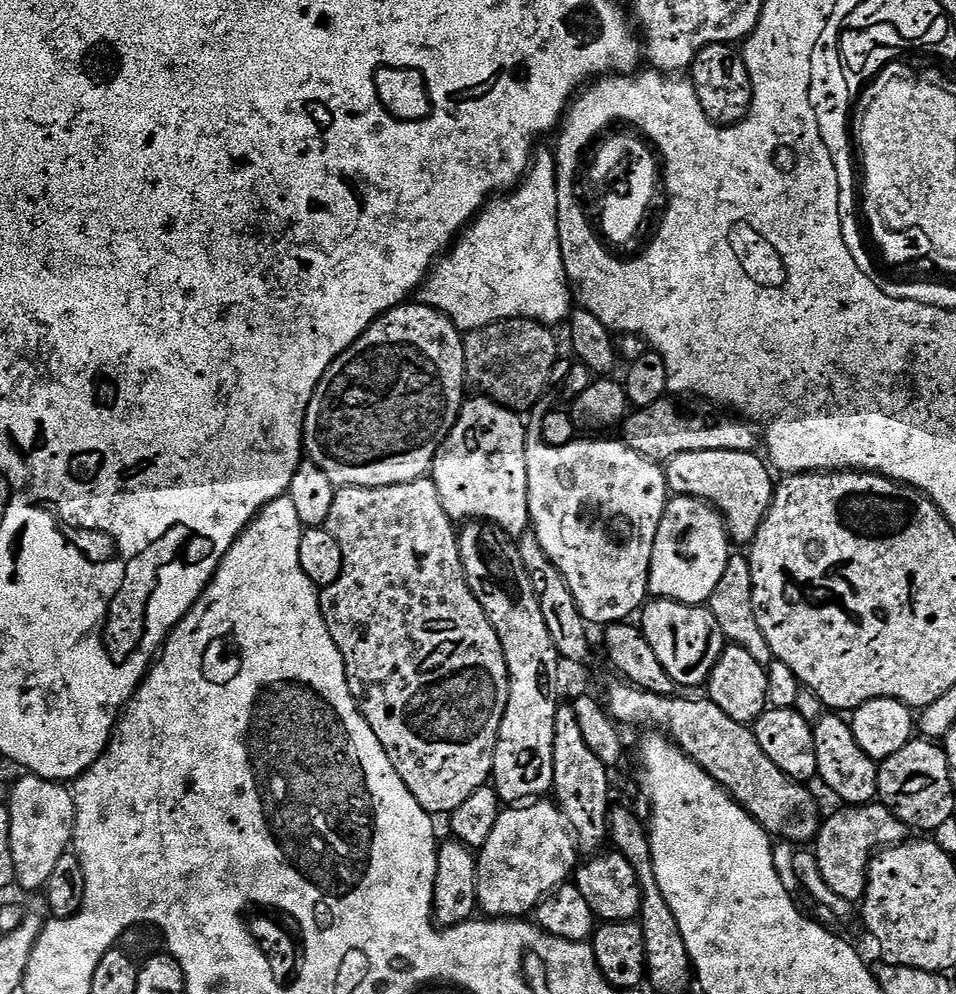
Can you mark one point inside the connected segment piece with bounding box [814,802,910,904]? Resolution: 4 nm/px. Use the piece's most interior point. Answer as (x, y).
(846, 841)

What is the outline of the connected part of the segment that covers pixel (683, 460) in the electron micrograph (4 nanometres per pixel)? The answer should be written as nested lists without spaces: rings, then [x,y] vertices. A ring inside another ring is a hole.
[[[684,451],[665,465],[668,489],[673,495],[697,497],[711,504],[724,518],[729,539],[735,545],[749,545],[769,512],[776,485],[769,465],[759,456],[746,451]]]

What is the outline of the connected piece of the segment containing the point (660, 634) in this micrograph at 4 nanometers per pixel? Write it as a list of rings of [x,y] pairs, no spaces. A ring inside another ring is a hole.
[[[659,598],[649,601],[640,614],[640,629],[658,660],[679,687],[705,685],[726,641],[718,620],[705,605],[678,603]]]

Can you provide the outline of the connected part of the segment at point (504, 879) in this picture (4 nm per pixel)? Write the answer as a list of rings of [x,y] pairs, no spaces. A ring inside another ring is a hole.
[[[548,802],[505,807],[494,830],[490,830],[490,838],[479,849],[478,902],[479,911],[485,917],[527,917],[535,913],[545,896],[553,895],[573,875],[578,864],[577,841],[559,807],[552,802],[544,803]]]

